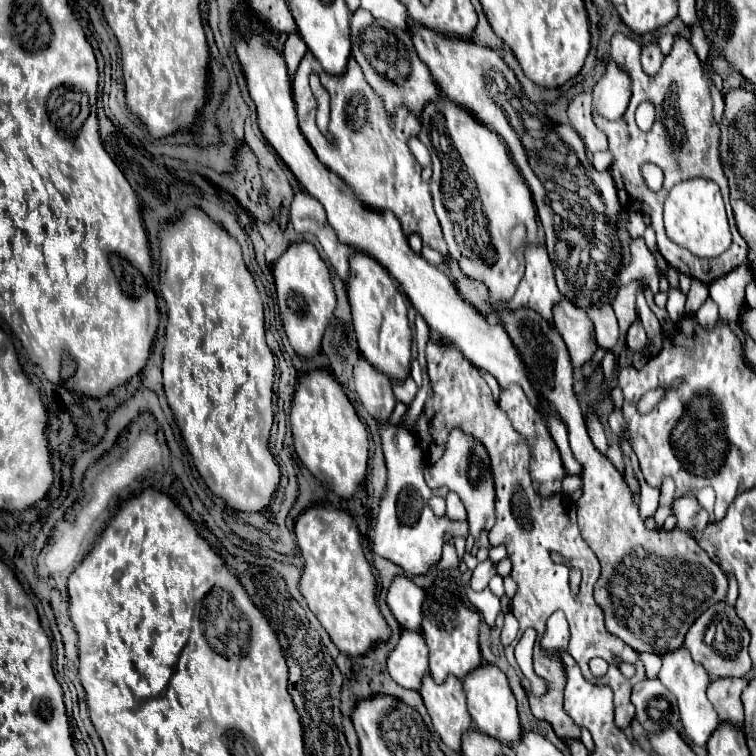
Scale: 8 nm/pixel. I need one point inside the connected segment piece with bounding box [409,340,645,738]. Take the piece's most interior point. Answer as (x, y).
(530, 527)

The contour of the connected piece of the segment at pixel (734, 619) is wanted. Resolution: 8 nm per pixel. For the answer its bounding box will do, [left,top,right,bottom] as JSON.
[685,602,751,678]

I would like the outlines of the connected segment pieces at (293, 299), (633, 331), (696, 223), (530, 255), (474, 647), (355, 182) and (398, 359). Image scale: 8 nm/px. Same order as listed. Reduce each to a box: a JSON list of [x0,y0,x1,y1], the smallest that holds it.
[[273,242,335,358],[629,322,649,352],[665,178,731,256],[507,232,561,320],[421,574,481,682],[291,52,447,254],[347,252,411,378]]

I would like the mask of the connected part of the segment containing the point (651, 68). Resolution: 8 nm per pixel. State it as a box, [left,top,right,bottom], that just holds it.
[641,42,663,76]

